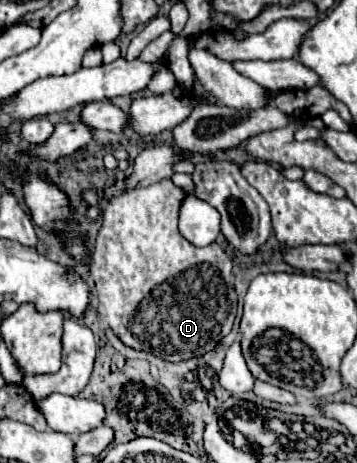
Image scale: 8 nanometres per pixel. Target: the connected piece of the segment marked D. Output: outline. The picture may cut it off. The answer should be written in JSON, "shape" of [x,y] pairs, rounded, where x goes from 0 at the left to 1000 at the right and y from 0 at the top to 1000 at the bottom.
{"shape":[[[479,384],[311,423],[294,436],[289,484],[255,557],[255,592],[289,691],[350,747],[417,760],[468,782],[513,782],[602,756],[647,717],[664,678],[653,566],[608,523],[557,536],[513,514],[501,501],[501,449],[513,432],[518,410],[490,402]]]}

